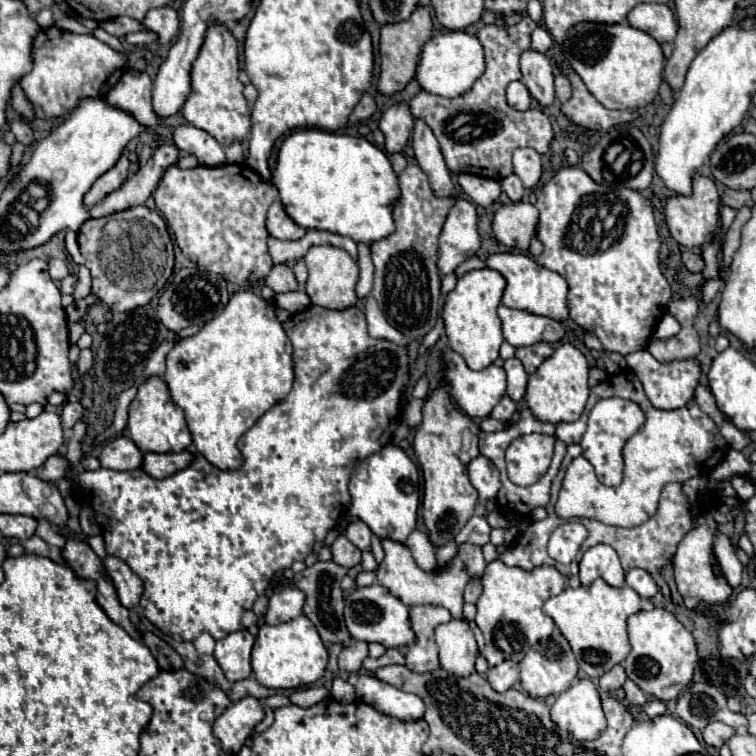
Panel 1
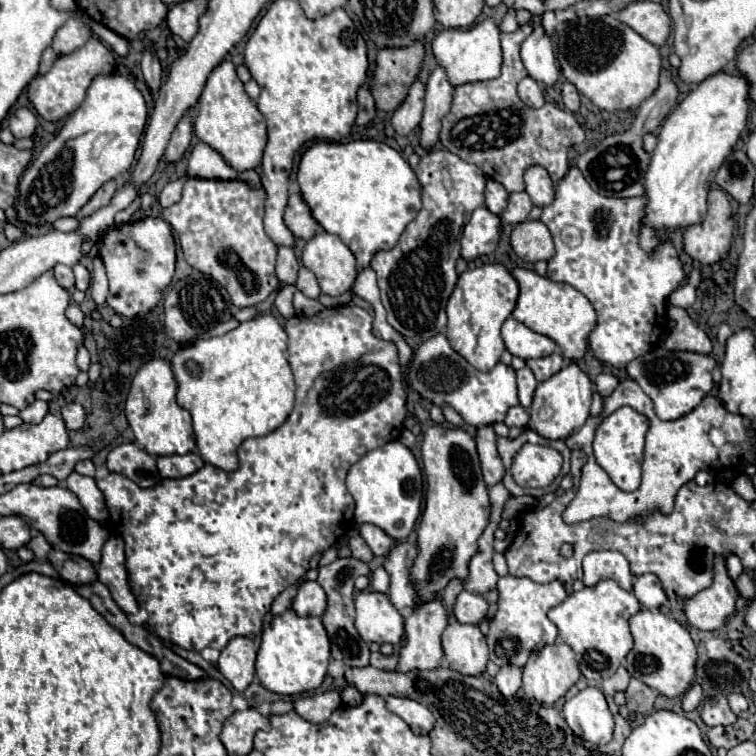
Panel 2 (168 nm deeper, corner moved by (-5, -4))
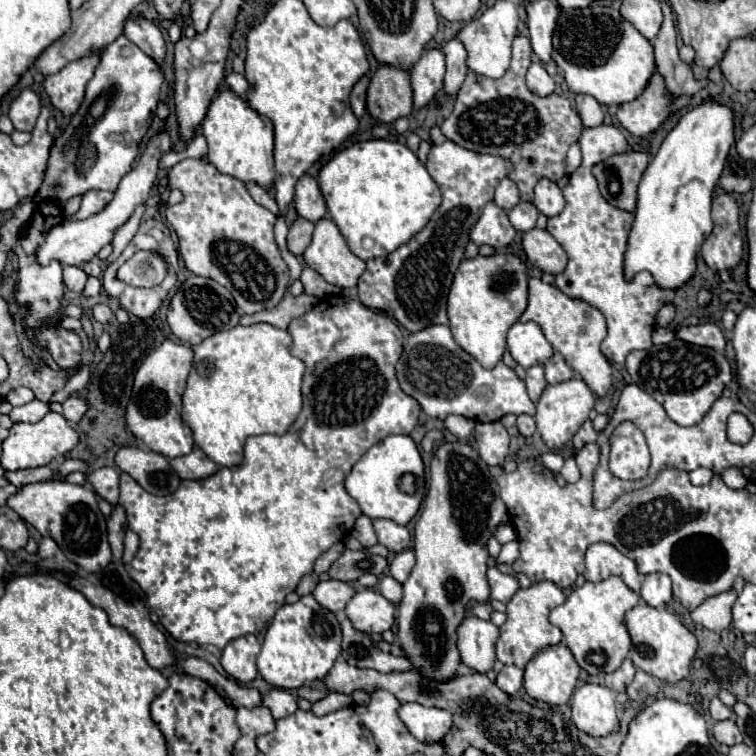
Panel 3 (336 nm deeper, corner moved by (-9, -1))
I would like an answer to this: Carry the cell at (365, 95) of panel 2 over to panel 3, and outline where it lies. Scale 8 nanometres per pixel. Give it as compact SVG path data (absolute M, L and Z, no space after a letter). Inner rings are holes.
M363 75L363 77L355 83L355 87L353 87L353 91L351 91L351 109L353 109L353 113L355 113L357 117L363 117L363 115L365 115L367 85L369 85L369 77Z

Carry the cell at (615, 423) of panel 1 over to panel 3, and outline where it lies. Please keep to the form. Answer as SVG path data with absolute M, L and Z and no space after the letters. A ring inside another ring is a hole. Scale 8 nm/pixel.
M621 423L611 437L611 473L619 479L641 479L647 475L649 461L643 433L633 423Z

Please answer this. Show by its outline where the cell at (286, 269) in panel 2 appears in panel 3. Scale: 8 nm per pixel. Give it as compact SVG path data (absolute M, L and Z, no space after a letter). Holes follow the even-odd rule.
M297 217L295 223L289 227L289 235L287 235L287 245L289 245L289 251L297 257L303 255L303 251L307 249L307 245L311 243L311 235L313 235L313 223L303 219L303 217Z

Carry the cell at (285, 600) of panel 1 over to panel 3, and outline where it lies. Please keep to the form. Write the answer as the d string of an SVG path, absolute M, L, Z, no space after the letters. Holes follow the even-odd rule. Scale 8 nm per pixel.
M321 581L315 591L313 591L315 599L319 599L319 603L323 603L323 607L327 607L329 611L343 611L347 601L355 595L353 585L345 583L345 581Z

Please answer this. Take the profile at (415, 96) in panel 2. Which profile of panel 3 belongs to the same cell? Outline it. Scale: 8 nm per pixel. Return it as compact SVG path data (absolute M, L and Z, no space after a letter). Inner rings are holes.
M425 49L421 59L411 67L411 87L413 87L413 105L421 109L431 103L433 95L443 87L445 75L445 53L441 49Z

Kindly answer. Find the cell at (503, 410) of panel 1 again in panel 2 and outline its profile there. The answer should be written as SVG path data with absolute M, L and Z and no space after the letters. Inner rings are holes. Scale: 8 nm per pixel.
M513 406L509 408L507 412L507 418L505 418L505 424L511 428L511 426L519 426L519 428L525 428L529 424L529 414L523 406Z

